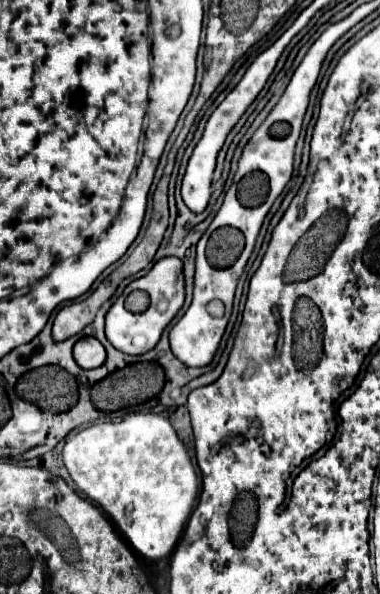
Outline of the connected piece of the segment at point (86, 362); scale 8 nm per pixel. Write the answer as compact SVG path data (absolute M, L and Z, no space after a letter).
M82 337L74 345L74 361L82 369L96 369L104 363L106 351L96 337Z

